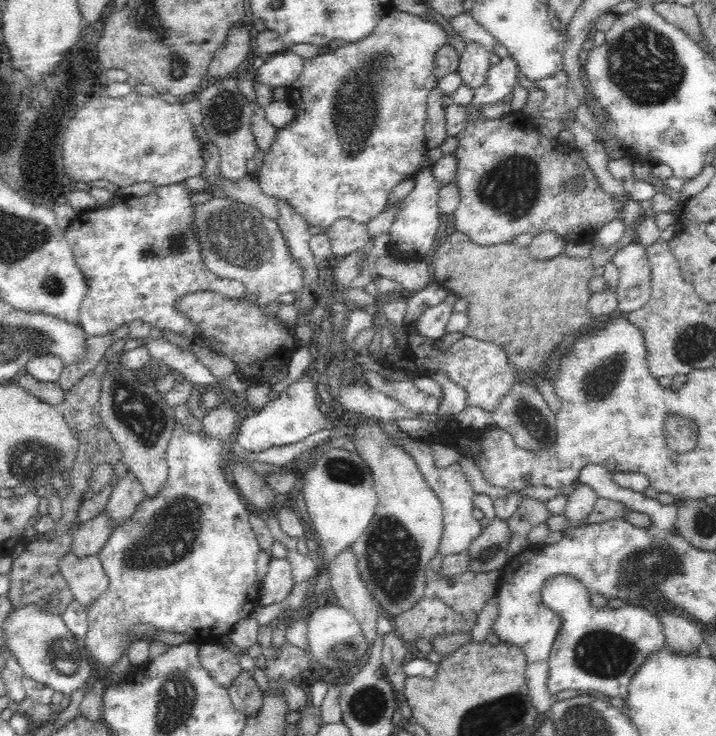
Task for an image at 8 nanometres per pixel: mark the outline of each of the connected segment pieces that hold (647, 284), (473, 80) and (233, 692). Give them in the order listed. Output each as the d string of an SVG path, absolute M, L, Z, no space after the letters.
M632 242L619 249L611 260L620 272L617 289L619 310L622 313L640 310L650 301L652 290L646 247L640 242Z
M467 43L459 57L457 70L466 86L477 89L486 82L492 66L489 58L490 52L486 47L480 43Z
M243 671L228 689L233 708L247 717L260 712L262 698L264 698L264 692L254 681L252 673L252 671Z

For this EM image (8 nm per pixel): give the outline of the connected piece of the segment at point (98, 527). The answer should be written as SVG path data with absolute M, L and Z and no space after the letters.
M104 510L92 520L83 522L73 534L71 548L78 557L96 555L110 536L110 517Z

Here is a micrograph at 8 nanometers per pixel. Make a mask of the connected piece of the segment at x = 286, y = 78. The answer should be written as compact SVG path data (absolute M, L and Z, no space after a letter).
M293 52L270 55L270 58L252 74L255 82L268 84L272 89L290 86L301 74L307 60Z

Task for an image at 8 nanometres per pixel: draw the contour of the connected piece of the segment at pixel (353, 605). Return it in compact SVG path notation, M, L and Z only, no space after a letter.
M348 547L337 554L328 563L330 589L344 610L349 610L360 622L364 637L373 644L377 633L377 618L380 605L370 596L362 577L358 574L358 565L354 558L354 549Z

